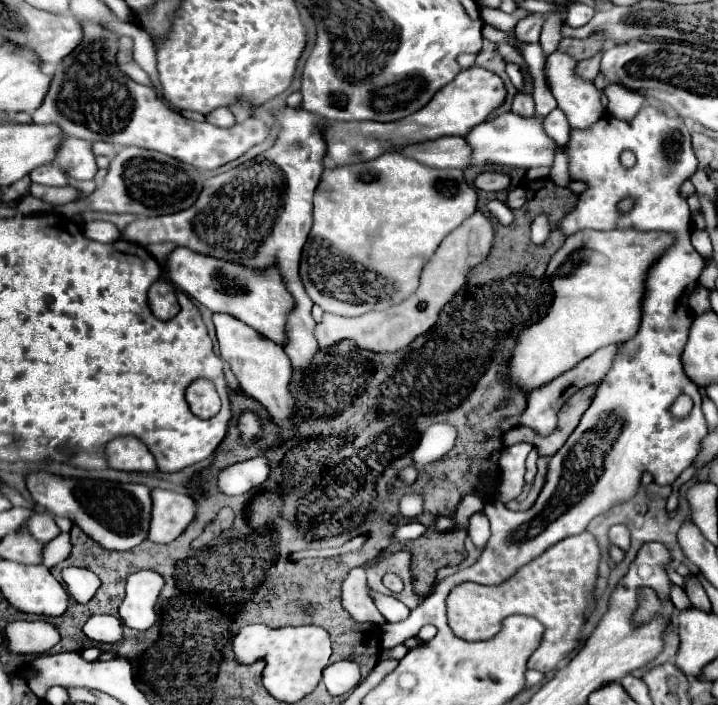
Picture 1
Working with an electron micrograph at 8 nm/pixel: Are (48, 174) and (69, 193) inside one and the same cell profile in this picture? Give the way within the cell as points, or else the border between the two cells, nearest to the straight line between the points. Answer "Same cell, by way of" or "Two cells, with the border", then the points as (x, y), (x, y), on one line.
Two cells, with the border (32, 182), (40, 183), (41, 185), (48, 185), (51, 187), (66, 187), (68, 184)

